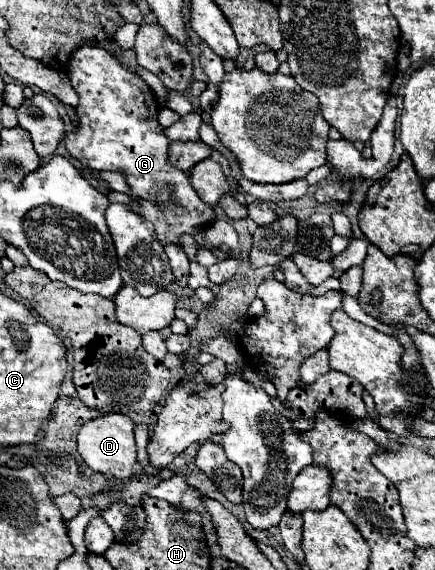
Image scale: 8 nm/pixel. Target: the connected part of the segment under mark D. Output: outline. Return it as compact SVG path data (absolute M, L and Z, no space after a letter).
M110 412L98 418L88 420L78 430L78 452L82 460L96 472L102 472L106 476L126 480L136 470L136 440L134 440L134 422L126 414Z

